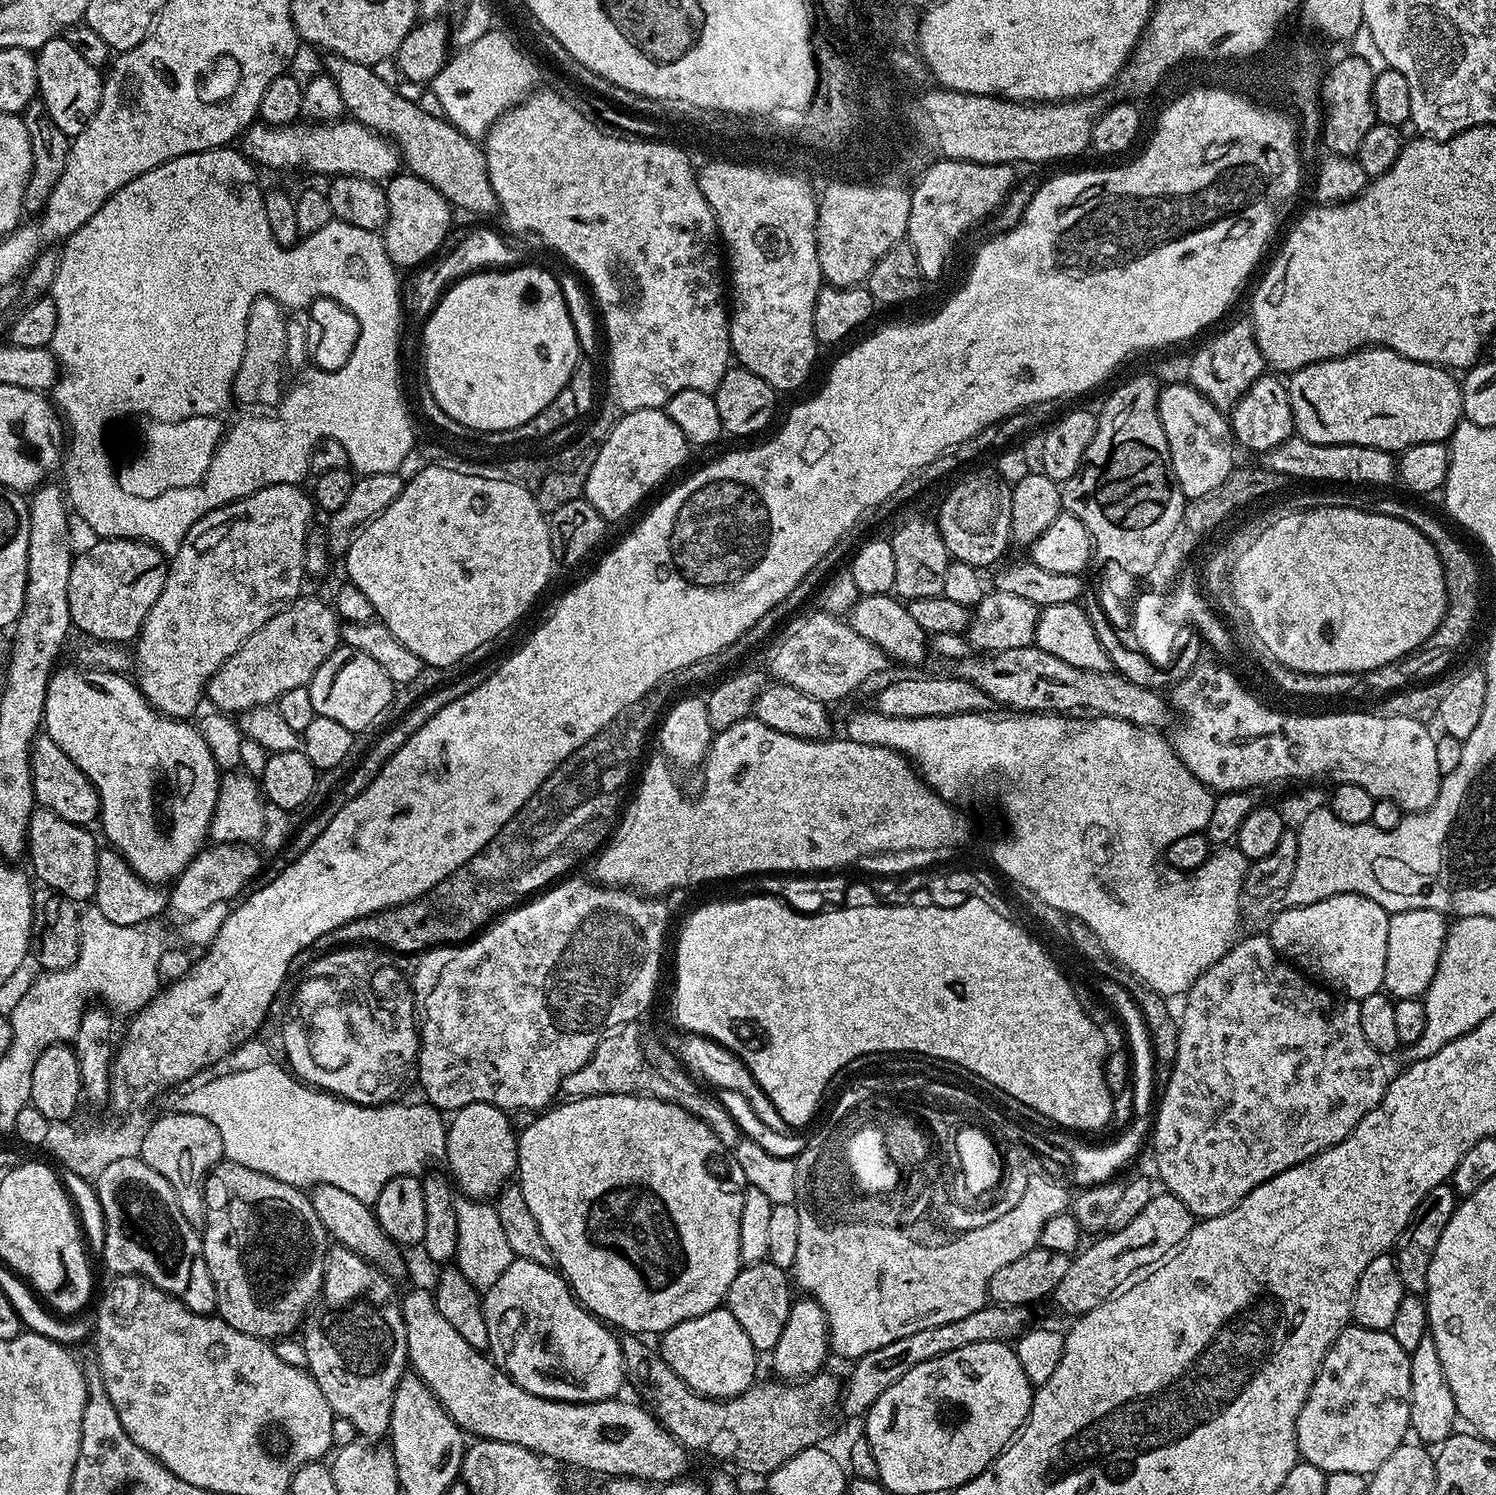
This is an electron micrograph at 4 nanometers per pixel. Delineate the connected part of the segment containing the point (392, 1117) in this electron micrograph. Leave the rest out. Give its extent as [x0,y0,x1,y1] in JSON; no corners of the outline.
[176,1062,448,1205]

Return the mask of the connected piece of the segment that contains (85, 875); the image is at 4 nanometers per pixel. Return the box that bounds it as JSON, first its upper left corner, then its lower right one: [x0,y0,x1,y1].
[27,807,98,902]

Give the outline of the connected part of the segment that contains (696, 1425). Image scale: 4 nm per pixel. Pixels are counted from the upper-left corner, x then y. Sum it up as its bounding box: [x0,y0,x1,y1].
[619,1334,842,1474]

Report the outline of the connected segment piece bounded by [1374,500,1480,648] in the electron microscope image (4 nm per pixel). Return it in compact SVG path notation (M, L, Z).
M1380 500L1374 504L1375 511L1384 516L1393 516L1399 520L1405 520L1410 526L1414 526L1434 546L1438 558L1444 567L1444 581L1448 591L1448 611L1445 612L1442 622L1434 630L1429 638L1436 648L1444 648L1444 644L1467 645L1468 635L1476 624L1476 611L1480 608L1480 576L1476 573L1476 560L1468 553L1468 548L1443 524L1435 520L1428 512L1420 508L1411 508L1408 504L1399 504L1396 500Z

